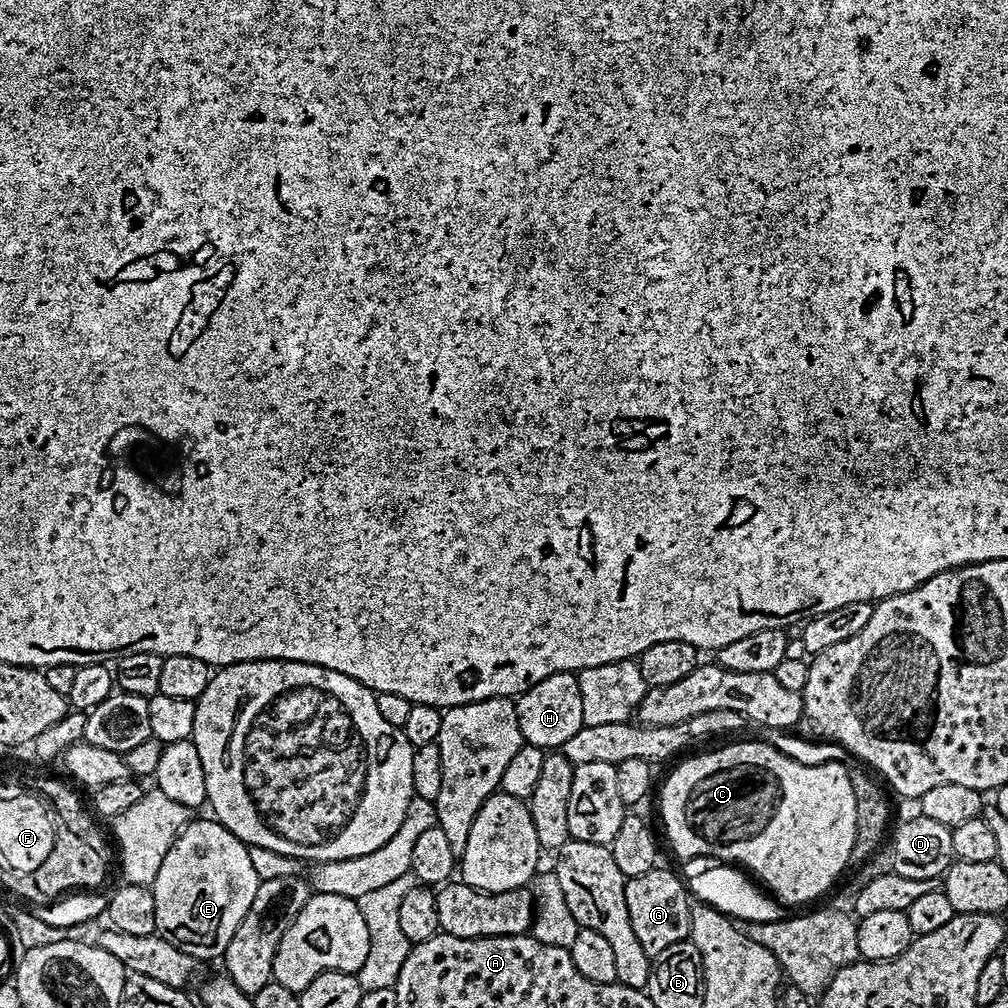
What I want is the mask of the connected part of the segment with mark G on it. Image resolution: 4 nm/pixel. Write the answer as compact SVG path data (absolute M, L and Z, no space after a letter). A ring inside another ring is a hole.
M657 866L646 874L630 876L624 881L630 926L634 926L634 934L642 950L646 950L646 954L653 958L662 954L666 946L689 939L692 931L690 892L685 881L677 873L676 876L670 869Z

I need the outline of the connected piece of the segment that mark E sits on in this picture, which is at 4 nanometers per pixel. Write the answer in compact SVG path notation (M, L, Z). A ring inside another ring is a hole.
M189 819L166 850L150 887L154 894L156 932L197 962L223 957L234 930L246 918L261 878L254 870L249 845L219 820Z

